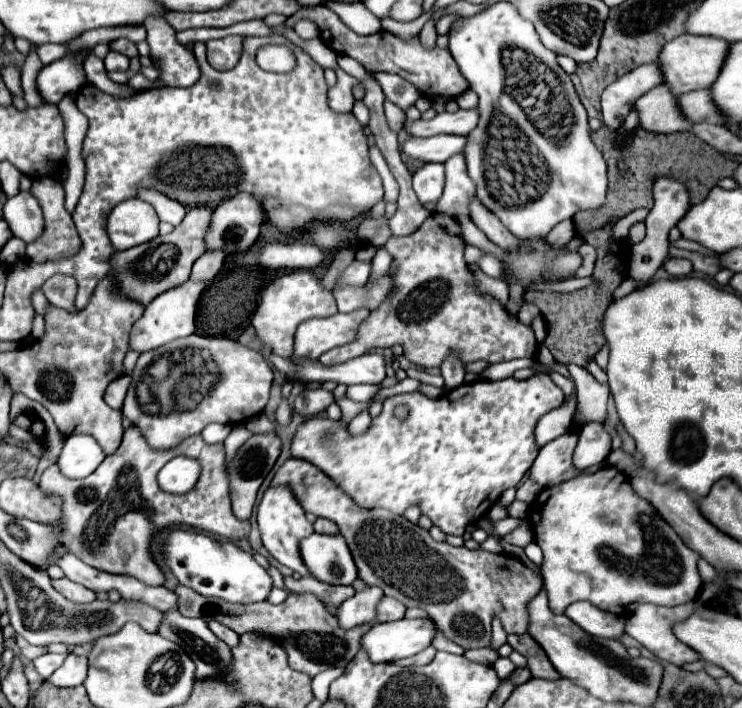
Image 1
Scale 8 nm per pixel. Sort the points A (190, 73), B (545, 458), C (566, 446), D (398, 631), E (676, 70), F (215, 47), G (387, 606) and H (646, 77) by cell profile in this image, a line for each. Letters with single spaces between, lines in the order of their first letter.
A
B C
D
E
F
G
H

